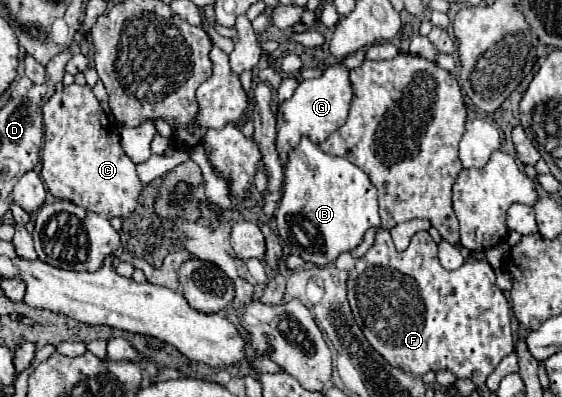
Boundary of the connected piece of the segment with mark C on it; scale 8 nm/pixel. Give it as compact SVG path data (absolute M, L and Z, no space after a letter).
M68 85L64 91L54 93L44 105L42 105L42 115L44 115L44 147L42 147L42 173L40 177L44 179L48 191L56 199L66 199L76 205L80 205L86 211L98 213L106 219L112 217L122 217L126 219L134 209L138 195L142 191L142 183L136 173L134 161L124 153L120 145L120 135L116 125L106 117L102 111L98 99L94 97L92 89L88 85Z

